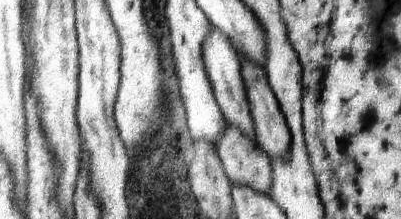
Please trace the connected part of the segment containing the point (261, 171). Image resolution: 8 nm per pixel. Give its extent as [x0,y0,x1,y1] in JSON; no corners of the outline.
[216,122,271,195]

